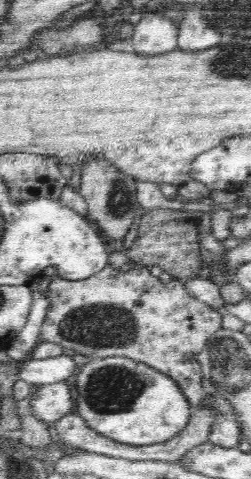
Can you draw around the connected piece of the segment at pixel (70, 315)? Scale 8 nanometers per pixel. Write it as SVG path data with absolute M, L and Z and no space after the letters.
M108 265L83 280L68 281L59 276L53 277L45 291L49 308L41 327L40 342L55 343L62 349L72 349L91 359L122 356L142 362L176 381L192 408L197 407L207 396L202 387L201 363L187 360L185 356L204 349L210 336L222 328L222 316L210 304L190 295L181 280L173 278L164 284L158 277L152 276L149 270L149 267L135 266L120 272Z

